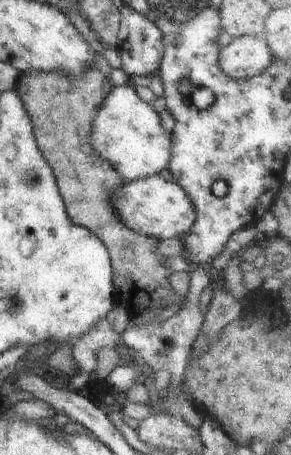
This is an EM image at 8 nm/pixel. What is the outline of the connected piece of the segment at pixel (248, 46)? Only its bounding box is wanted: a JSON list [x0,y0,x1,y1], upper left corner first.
[220,35,272,79]

